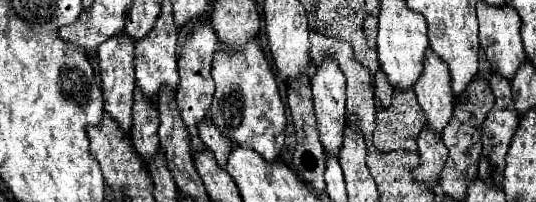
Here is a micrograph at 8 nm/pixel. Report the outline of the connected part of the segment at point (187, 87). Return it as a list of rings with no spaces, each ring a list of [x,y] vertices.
[[[195,24],[193,28],[193,34],[191,38],[185,42],[183,46],[183,52],[181,52],[181,58],[179,58],[179,86],[177,86],[177,92],[175,92],[175,100],[177,100],[177,106],[179,106],[179,112],[181,112],[181,118],[189,130],[189,146],[191,146],[191,154],[195,156],[197,152],[201,152],[205,148],[205,144],[201,142],[199,134],[197,134],[197,126],[201,120],[205,120],[207,112],[209,112],[209,106],[213,102],[213,78],[211,78],[211,60],[213,60],[213,54],[217,50],[217,36],[213,34],[211,26],[209,24]]]

